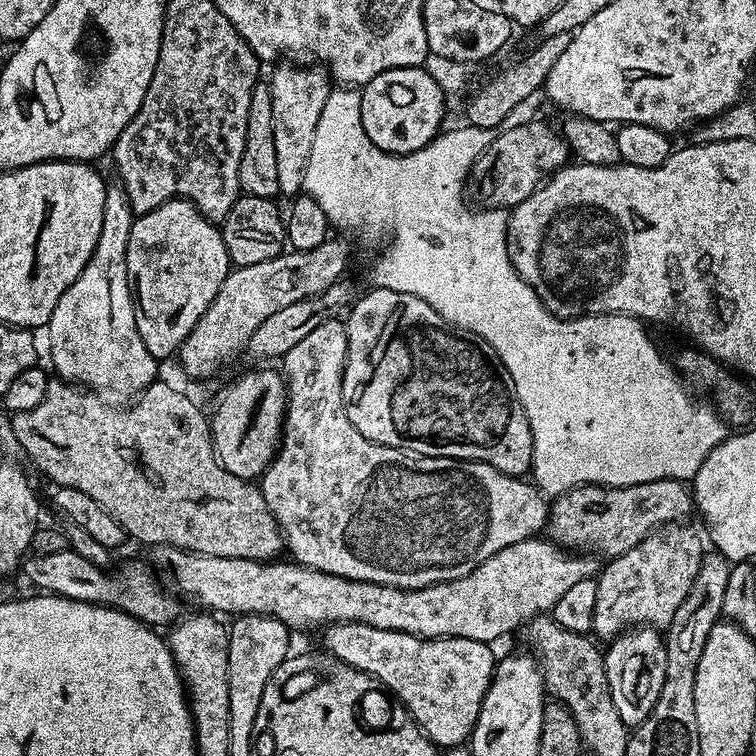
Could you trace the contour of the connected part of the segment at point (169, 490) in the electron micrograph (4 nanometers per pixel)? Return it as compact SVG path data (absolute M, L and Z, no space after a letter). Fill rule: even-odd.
M72 382L49 383L42 402L38 402L38 406L34 406L34 410L15 413L14 431L19 451L25 452L36 463L37 470L45 472L53 480L53 485L62 488L77 488L82 490L82 494L90 494L90 498L94 498L94 502L98 502L98 506L102 506L102 510L106 510L106 514L110 514L110 518L114 518L114 522L118 522L118 526L122 526L131 539L133 536L134 539L141 540L144 544L171 546L187 552L197 552L200 556L213 556L214 558L246 558L247 560L268 562L279 557L276 555L279 554L280 548L282 552L286 541L280 525L272 516L270 506L266 506L266 498L260 493L259 487L255 483L235 477L234 474L230 474L230 470L226 470L220 464L220 460L212 448L212 429L206 412L203 412L190 397L183 396L178 389L160 383L153 382L139 393L135 397L136 405L133 408L107 408L106 405L99 404L95 400L95 398L97 399L95 395L92 395L93 397L83 396L79 392L81 389Z

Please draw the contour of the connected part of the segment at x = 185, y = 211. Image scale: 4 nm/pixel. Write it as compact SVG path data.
M167 200L162 206L141 212L133 219L126 250L126 270L128 286L132 290L136 333L152 357L157 362L164 362L167 356L175 357L179 353L185 338L214 302L230 271L230 261L221 229L213 221L207 220L188 200Z

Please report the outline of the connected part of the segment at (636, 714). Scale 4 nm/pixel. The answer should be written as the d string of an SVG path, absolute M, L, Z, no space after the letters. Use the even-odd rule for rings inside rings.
M632 626L611 641L604 652L604 669L608 689L618 710L618 718L632 730L654 710L662 682L666 678L665 637L651 626Z

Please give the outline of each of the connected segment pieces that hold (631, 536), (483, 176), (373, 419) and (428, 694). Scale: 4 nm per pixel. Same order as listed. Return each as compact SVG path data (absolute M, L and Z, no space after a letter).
M659 480L658 482L642 482L641 484L635 484L634 486L622 486L621 488L606 488L602 484L583 484L580 488L571 488L570 491L564 493L563 496L555 497L554 503L551 505L550 513L548 515L548 522L546 525L547 531L550 533L551 539L555 543L563 546L568 550L580 550L576 548L584 548L589 544L592 548L604 548L605 557L611 558L613 556L620 556L626 550L630 550L638 542L642 542L657 528L665 524L675 524L677 522L687 521L688 515L693 515L694 501L692 499L692 493L689 485L682 480Z
M516 124L513 128L507 128L505 127L494 138L492 145L478 157L468 174L466 188L470 193L471 203L480 208L503 208L505 210L515 208L517 204L520 204L526 198L530 198L530 194L535 188L540 187L545 178L569 163L568 144L565 142L563 135L557 129L555 132L550 125Z
M373 287L371 291L366 293L361 300L359 297L351 305L350 311L346 316L348 357L344 363L342 390L344 391L344 409L352 425L373 444L385 444L391 448L403 448L417 456L445 456L455 460L478 460L481 464L494 466L494 470L498 470L507 476L527 477L532 467L532 431L530 430L530 422L526 418L526 414L520 405L520 400L516 396L514 382L510 378L506 366L496 357L494 349L485 340L471 334L465 334L445 322L424 300L402 298L401 293L389 288Z
M355 622L337 623L329 627L327 632L328 648L340 659L337 661L341 665L357 668L359 672L369 672L375 676L381 685L403 704L409 716L420 727L420 731L436 745L437 749L459 747L471 737L484 695L492 685L492 674L498 663L497 657L492 657L493 649L489 645L461 636L411 636L405 632L382 630L369 624Z

